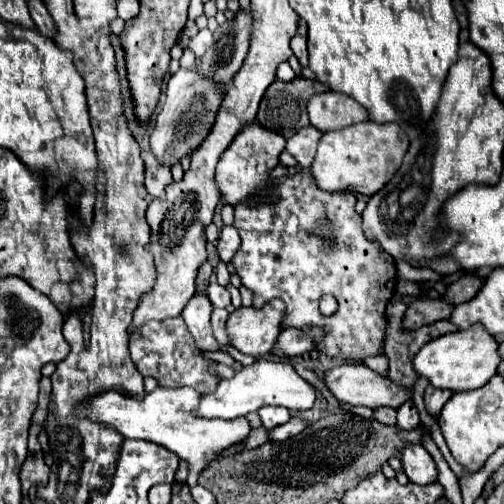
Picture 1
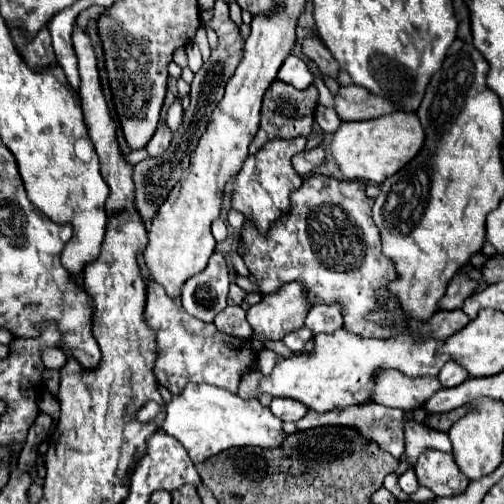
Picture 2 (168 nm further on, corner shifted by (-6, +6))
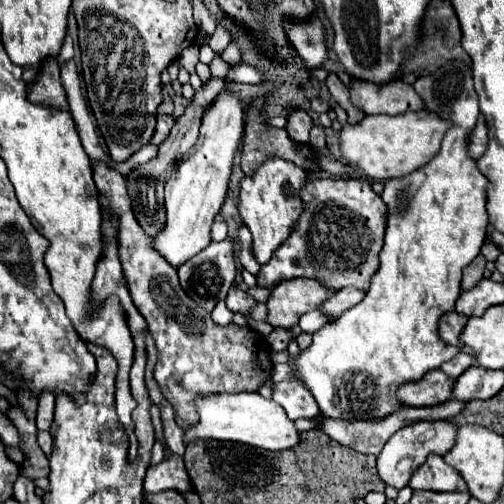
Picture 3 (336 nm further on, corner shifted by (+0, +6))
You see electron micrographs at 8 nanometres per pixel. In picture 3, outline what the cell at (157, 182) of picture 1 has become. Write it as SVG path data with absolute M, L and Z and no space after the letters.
M157 115L157 129L155 129L155 135L153 135L151 143L161 145L169 137L169 131L171 131L173 123L175 123L175 119L171 115Z

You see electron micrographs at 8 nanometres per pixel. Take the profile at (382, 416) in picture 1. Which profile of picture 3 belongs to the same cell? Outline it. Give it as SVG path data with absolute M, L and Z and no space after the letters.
M423 421L417 425L409 425L399 429L383 447L383 451L377 455L377 473L385 485L391 485L395 489L403 489L409 483L409 477L415 473L417 467L421 467L429 453L445 455L457 437L457 425L449 421Z

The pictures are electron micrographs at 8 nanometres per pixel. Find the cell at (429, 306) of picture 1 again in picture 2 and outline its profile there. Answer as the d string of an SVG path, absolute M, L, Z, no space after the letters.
M455 275L443 295L443 299L439 299L439 309L441 311L451 311L451 309L461 309L463 301L473 293L473 289L477 287L477 281L467 279L467 275Z

